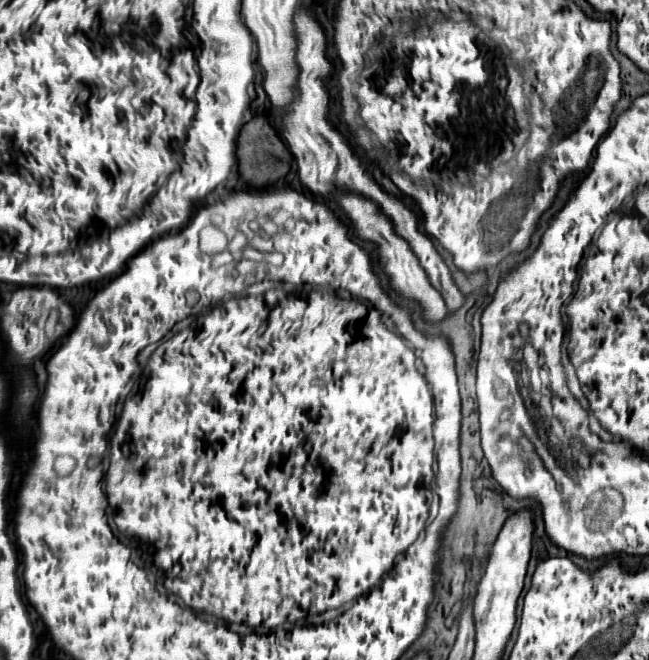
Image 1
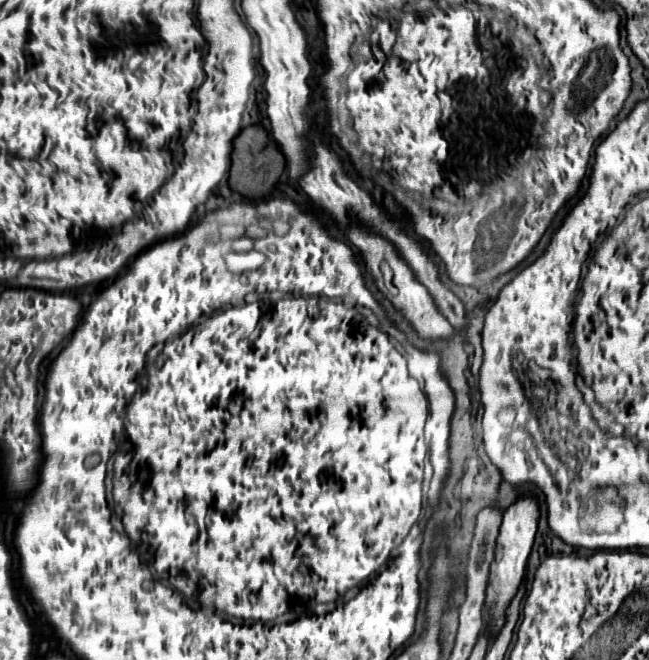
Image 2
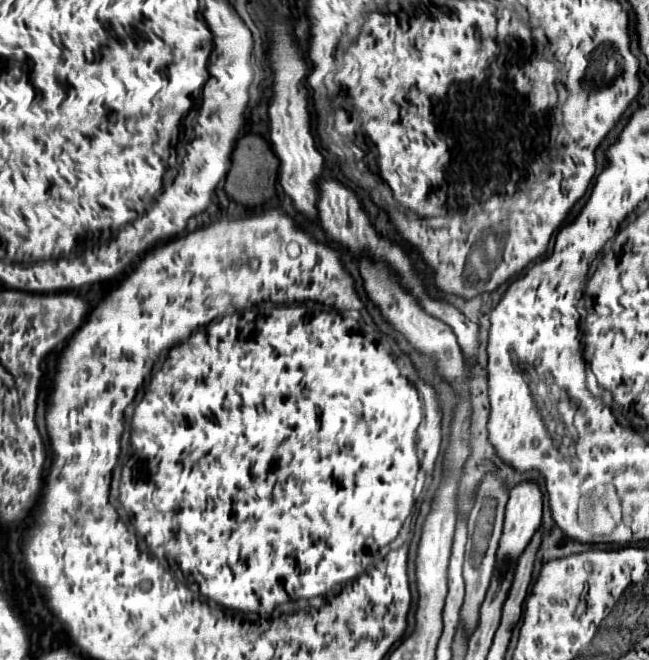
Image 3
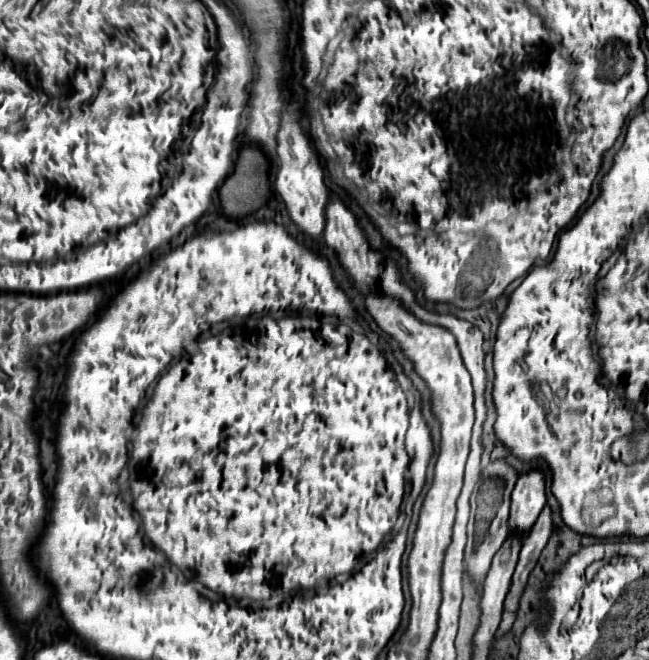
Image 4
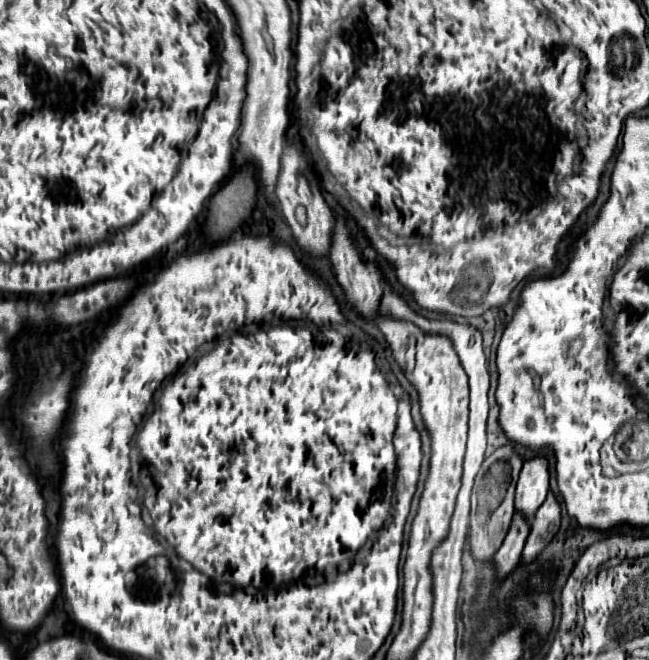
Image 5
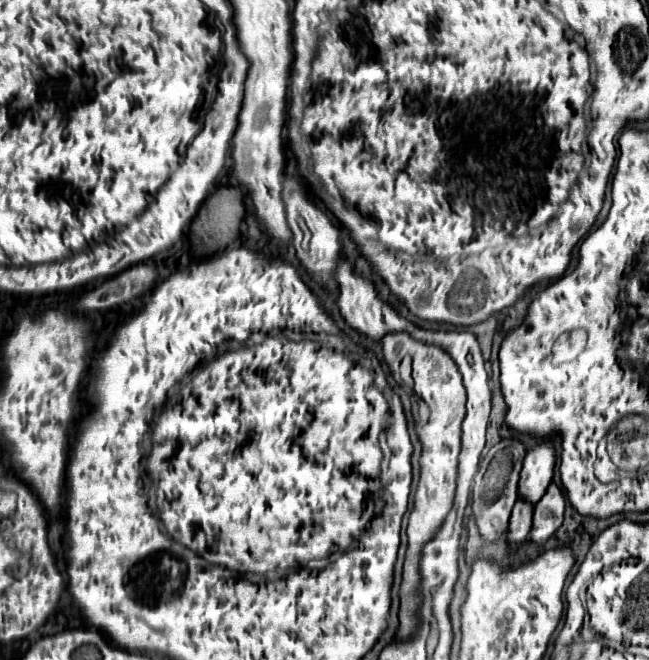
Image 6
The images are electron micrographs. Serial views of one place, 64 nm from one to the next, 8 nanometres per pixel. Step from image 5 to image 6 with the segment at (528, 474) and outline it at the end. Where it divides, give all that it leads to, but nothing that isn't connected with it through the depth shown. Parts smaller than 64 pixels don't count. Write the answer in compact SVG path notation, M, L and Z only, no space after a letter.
M542 442L536 448L532 448L524 458L524 468L520 472L518 484L520 498L526 498L526 502L536 506L552 482L552 470L554 446L552 442Z

